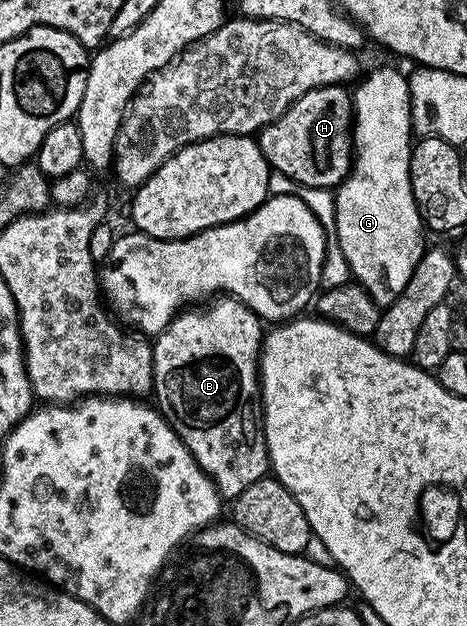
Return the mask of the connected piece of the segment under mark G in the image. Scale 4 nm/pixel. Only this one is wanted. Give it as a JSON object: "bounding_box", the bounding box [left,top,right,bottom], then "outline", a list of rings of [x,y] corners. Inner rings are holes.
{"bounding_box":[335,68,423,306],"outline":[[[377,68],[377,69],[375,69],[375,70],[374,70],[374,72],[369,72],[369,73],[367,73],[367,74],[366,74],[366,76],[365,76],[365,77],[364,77],[364,76],[365,76],[365,73],[364,73],[364,75],[362,75],[362,76],[361,76],[361,77],[360,77],[360,80],[359,80],[359,83],[358,83],[358,84],[357,84],[357,85],[356,85],[356,87],[357,87],[357,86],[358,86],[358,88],[357,88],[357,89],[356,89],[356,88],[355,88],[355,87],[354,87],[354,88],[353,88],[353,89],[352,89],[352,92],[351,92],[351,95],[352,95],[352,98],[353,98],[353,154],[354,154],[354,158],[353,158],[353,166],[352,166],[352,169],[351,169],[351,171],[350,171],[350,173],[349,173],[349,176],[348,176],[348,177],[347,177],[347,179],[346,179],[346,180],[344,180],[344,182],[343,182],[343,183],[341,183],[341,185],[340,185],[340,186],[339,186],[339,187],[338,187],[338,188],[337,188],[337,189],[336,189],[336,192],[335,192],[335,199],[336,199],[336,201],[337,201],[337,222],[336,222],[336,225],[335,225],[335,233],[336,233],[336,232],[337,232],[337,236],[335,236],[335,243],[336,243],[336,244],[337,244],[337,245],[339,245],[339,247],[340,247],[340,248],[341,248],[341,249],[342,249],[342,250],[343,250],[343,258],[347,258],[347,262],[348,262],[348,263],[349,263],[349,271],[350,271],[350,273],[351,273],[351,276],[352,276],[352,279],[353,279],[353,280],[354,280],[354,281],[356,281],[356,283],[358,283],[358,284],[361,284],[361,285],[363,285],[363,287],[365,287],[365,289],[366,289],[366,290],[368,290],[368,292],[369,292],[369,293],[370,293],[370,294],[371,294],[371,295],[372,295],[372,296],[373,296],[373,297],[374,297],[374,298],[375,298],[375,302],[376,302],[376,303],[377,303],[377,304],[379,304],[379,305],[382,305],[382,306],[384,306],[384,305],[387,305],[387,304],[390,304],[390,303],[391,303],[391,302],[395,302],[395,298],[399,298],[399,294],[403,294],[403,286],[407,286],[407,282],[411,282],[411,274],[412,274],[412,273],[413,273],[413,271],[414,271],[414,270],[415,270],[415,266],[416,266],[416,265],[417,265],[417,264],[418,264],[418,263],[419,263],[419,261],[420,261],[420,260],[421,260],[421,254],[422,254],[422,251],[423,251],[423,245],[421,245],[421,232],[422,232],[422,233],[423,233],[423,221],[422,221],[422,219],[421,219],[421,215],[420,215],[420,214],[419,214],[419,210],[418,210],[418,209],[417,209],[417,203],[416,203],[416,202],[415,202],[415,198],[414,198],[414,197],[413,197],[413,191],[412,191],[412,190],[411,190],[411,178],[410,178],[410,177],[409,177],[409,163],[410,163],[410,162],[411,162],[411,154],[412,154],[412,153],[413,153],[413,146],[414,146],[414,140],[415,140],[415,133],[414,133],[414,130],[413,130],[413,121],[412,121],[412,120],[410,120],[410,119],[408,119],[408,117],[409,117],[409,115],[410,115],[410,114],[411,114],[411,106],[410,106],[410,105],[409,105],[409,104],[408,104],[408,103],[407,103],[407,102],[405,102],[405,101],[408,101],[408,99],[409,99],[409,78],[408,78],[408,75],[406,75],[406,73],[405,73],[405,72],[404,72],[404,71],[403,71],[403,72],[402,72],[402,73],[401,73],[401,72],[400,72],[400,70],[399,70],[399,69],[397,69],[397,68]],[[369,100],[373,100],[373,108],[365,108],[365,107],[367,107],[367,106],[368,106],[368,104],[369,104]],[[389,100],[401,100],[401,102],[405,102],[405,103],[402,103],[402,104],[401,104],[401,116],[402,116],[402,117],[405,117],[405,119],[402,119],[402,120],[403,120],[403,122],[402,122],[402,124],[401,124],[401,132],[393,132],[393,131],[395,131],[395,130],[396,130],[396,128],[397,128],[397,108],[396,108],[396,106],[395,106],[395,105],[393,105],[393,104],[392,104],[392,102],[391,102],[391,101],[389,101]]]}

